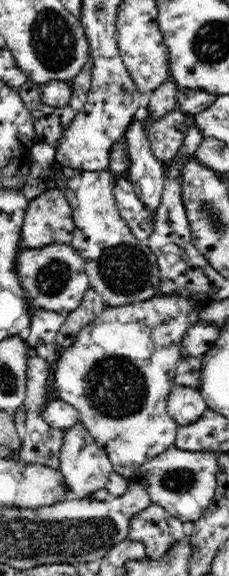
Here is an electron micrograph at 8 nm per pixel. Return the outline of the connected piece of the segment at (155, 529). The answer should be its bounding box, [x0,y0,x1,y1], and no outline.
[128,502,187,559]

